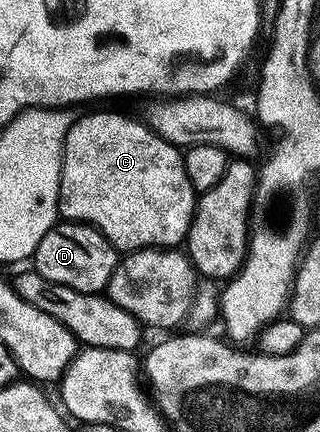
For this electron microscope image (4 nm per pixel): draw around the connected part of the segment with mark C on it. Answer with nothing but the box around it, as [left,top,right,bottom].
[61,113,198,251]

